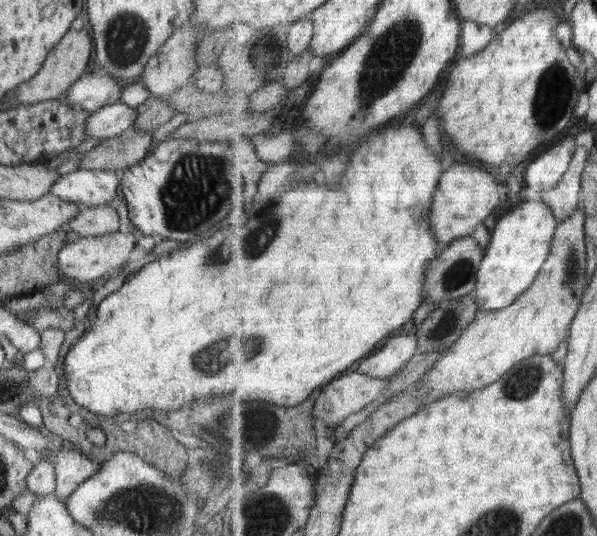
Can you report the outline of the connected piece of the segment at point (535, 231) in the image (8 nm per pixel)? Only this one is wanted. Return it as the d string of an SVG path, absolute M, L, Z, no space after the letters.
M544 200L526 201L506 215L493 231L493 241L479 270L476 297L482 309L500 310L512 306L541 276L553 254L561 226L554 208Z

